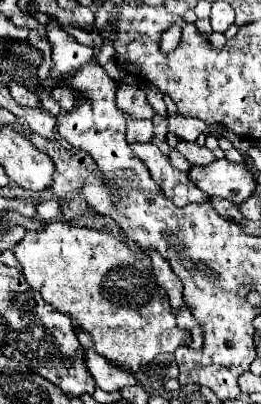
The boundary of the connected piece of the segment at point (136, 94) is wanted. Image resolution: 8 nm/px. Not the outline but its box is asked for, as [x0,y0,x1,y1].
[116,83,156,119]

